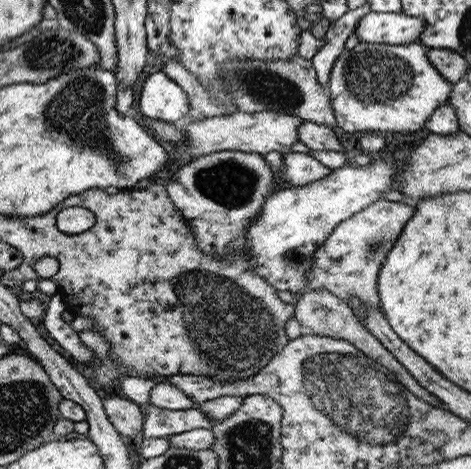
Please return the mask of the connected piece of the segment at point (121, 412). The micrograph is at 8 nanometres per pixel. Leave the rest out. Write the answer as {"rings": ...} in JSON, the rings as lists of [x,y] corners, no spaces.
{"rings":[[[119,396],[108,397],[103,400],[104,412],[112,426],[119,434],[140,439],[144,429],[144,414],[142,406],[134,401]]]}

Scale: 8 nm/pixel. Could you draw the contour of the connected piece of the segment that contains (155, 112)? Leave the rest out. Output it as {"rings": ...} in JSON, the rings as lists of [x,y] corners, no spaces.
{"rings":[[[162,71],[146,77],[138,100],[144,116],[158,122],[173,123],[192,112],[186,92]]]}

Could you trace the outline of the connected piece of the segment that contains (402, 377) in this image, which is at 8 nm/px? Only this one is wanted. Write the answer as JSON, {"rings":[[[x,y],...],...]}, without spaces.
{"rings":[[[306,291],[300,294],[299,300],[295,304],[295,318],[301,326],[307,326],[312,330],[312,334],[320,336],[336,337],[336,339],[344,339],[352,343],[358,350],[362,351],[366,356],[374,359],[377,363],[386,367],[390,372],[394,373],[394,379],[398,383],[402,383],[412,394],[418,396],[435,406],[436,408],[446,408],[445,404],[431,392],[428,392],[414,378],[404,365],[366,328],[362,322],[356,318],[352,308],[346,305],[345,301],[339,300],[333,293],[329,291]]]}

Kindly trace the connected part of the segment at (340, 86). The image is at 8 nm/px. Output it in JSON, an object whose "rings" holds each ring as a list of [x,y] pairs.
{"rings":[[[361,42],[350,50],[342,51],[326,84],[336,125],[349,133],[368,130],[370,133],[382,131],[410,134],[423,128],[436,108],[450,100],[452,92],[452,84],[434,68],[428,60],[427,51],[428,48],[420,42],[396,45]]]}

